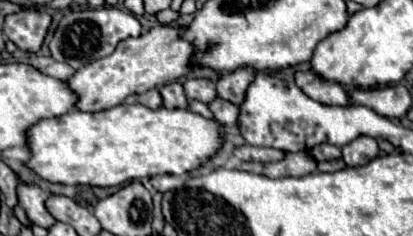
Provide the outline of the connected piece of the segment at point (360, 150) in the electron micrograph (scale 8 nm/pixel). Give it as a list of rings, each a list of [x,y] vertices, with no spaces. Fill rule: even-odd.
[[[360,136],[356,140],[352,140],[350,144],[342,146],[342,158],[348,166],[362,166],[368,164],[372,158],[376,158],[380,154],[378,142],[370,136]]]

